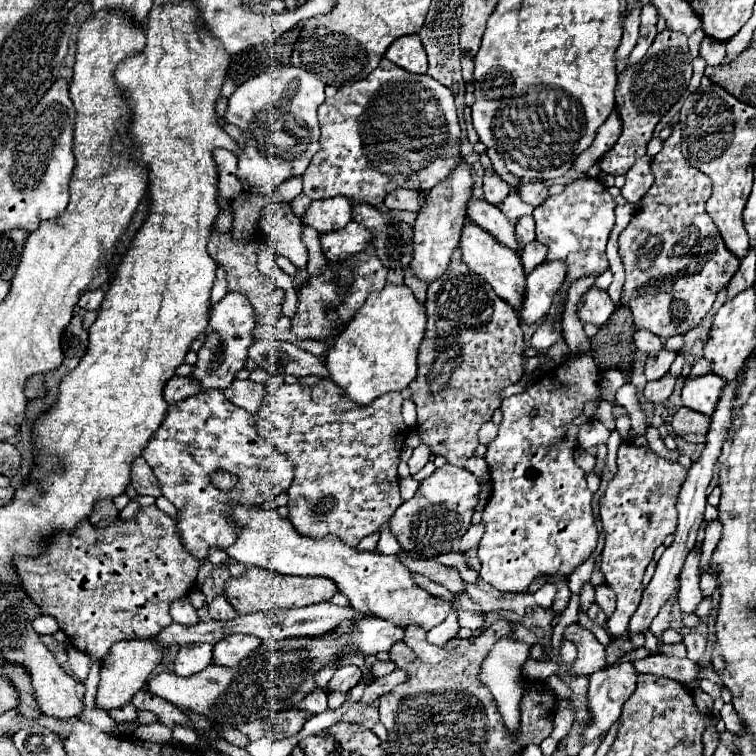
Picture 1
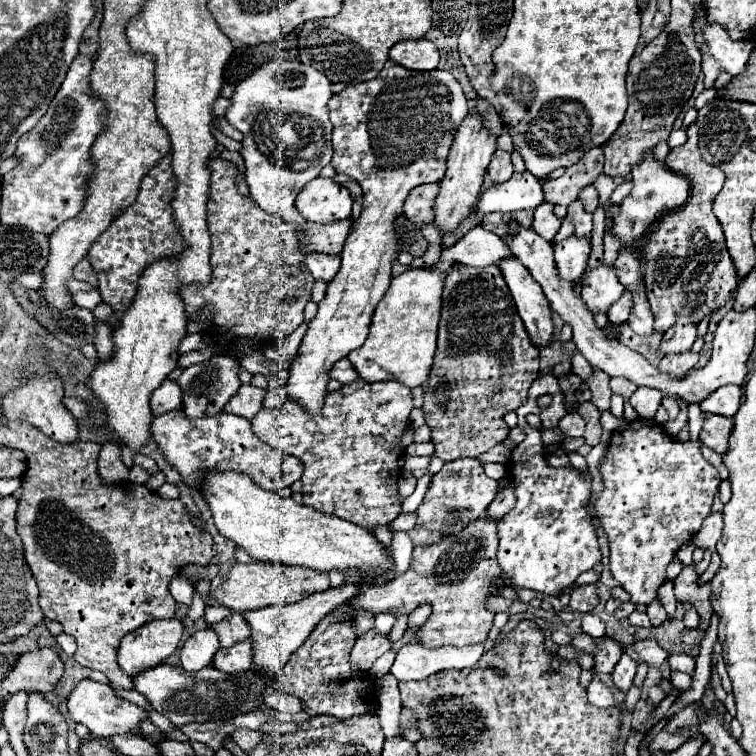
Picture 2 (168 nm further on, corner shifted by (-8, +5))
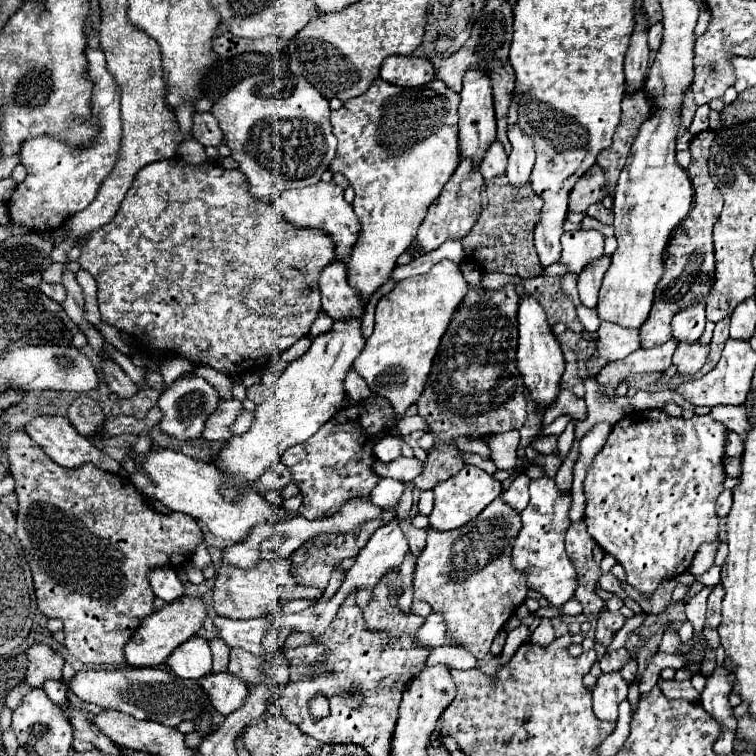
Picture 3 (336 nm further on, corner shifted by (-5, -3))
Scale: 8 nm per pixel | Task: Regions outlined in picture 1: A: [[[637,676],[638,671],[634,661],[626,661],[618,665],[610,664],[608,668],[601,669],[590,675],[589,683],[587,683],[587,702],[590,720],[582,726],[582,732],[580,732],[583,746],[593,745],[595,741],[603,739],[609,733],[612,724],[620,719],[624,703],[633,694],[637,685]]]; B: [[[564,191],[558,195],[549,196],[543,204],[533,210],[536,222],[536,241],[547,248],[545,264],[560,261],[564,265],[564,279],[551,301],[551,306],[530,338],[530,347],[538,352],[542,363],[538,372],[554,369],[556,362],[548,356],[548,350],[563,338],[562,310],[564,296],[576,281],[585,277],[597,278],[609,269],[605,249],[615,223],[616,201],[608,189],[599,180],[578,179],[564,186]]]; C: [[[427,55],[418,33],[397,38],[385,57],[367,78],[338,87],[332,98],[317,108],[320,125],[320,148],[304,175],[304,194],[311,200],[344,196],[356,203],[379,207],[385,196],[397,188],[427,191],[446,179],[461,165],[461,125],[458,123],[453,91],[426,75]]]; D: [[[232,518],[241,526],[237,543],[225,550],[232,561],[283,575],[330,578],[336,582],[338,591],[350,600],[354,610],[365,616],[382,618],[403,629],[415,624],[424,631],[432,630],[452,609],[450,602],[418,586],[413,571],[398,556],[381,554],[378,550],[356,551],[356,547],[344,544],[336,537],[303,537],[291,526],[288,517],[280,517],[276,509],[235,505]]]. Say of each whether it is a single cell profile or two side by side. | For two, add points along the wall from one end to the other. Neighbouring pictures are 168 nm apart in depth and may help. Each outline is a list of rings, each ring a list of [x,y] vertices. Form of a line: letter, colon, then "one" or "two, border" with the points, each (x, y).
A: one
B: one
C: two, border (384, 57), (387, 57), (404, 69), (424, 73)
D: one

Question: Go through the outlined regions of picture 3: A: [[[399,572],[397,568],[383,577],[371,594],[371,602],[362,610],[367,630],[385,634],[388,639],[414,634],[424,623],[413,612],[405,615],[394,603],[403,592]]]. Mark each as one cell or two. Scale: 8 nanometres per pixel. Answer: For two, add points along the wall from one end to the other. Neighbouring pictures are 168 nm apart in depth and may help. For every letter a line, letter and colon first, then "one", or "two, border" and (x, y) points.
A: one

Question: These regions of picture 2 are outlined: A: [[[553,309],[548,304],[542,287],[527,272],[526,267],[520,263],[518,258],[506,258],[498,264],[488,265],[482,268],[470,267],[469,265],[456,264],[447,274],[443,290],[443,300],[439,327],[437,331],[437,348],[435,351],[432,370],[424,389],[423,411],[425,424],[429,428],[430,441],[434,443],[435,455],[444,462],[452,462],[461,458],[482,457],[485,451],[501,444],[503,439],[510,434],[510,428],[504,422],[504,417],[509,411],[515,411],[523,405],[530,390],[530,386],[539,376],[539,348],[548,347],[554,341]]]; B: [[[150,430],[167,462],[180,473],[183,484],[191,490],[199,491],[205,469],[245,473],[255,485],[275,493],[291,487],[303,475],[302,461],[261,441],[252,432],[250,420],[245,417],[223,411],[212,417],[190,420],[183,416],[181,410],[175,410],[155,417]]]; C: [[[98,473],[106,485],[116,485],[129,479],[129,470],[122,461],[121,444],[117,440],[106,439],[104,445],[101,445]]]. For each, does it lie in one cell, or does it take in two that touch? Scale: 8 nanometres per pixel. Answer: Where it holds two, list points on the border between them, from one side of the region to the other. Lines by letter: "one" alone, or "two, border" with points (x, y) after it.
A: two, border (497, 264), (513, 298), (513, 303), (517, 314), (521, 318), (525, 333), (538, 348)
B: one
C: one

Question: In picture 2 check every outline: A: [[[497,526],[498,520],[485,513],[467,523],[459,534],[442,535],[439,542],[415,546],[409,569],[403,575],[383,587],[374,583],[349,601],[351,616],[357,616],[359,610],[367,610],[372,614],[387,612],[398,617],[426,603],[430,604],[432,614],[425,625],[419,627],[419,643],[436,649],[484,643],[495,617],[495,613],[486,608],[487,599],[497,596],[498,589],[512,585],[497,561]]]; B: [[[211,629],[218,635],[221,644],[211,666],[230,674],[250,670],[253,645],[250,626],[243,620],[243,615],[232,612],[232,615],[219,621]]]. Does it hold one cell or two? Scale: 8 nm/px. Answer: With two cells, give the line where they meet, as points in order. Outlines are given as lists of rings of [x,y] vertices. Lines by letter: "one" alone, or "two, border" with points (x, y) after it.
A: one
B: two, border (250, 638), (245, 638), (235, 644), (221, 648)

